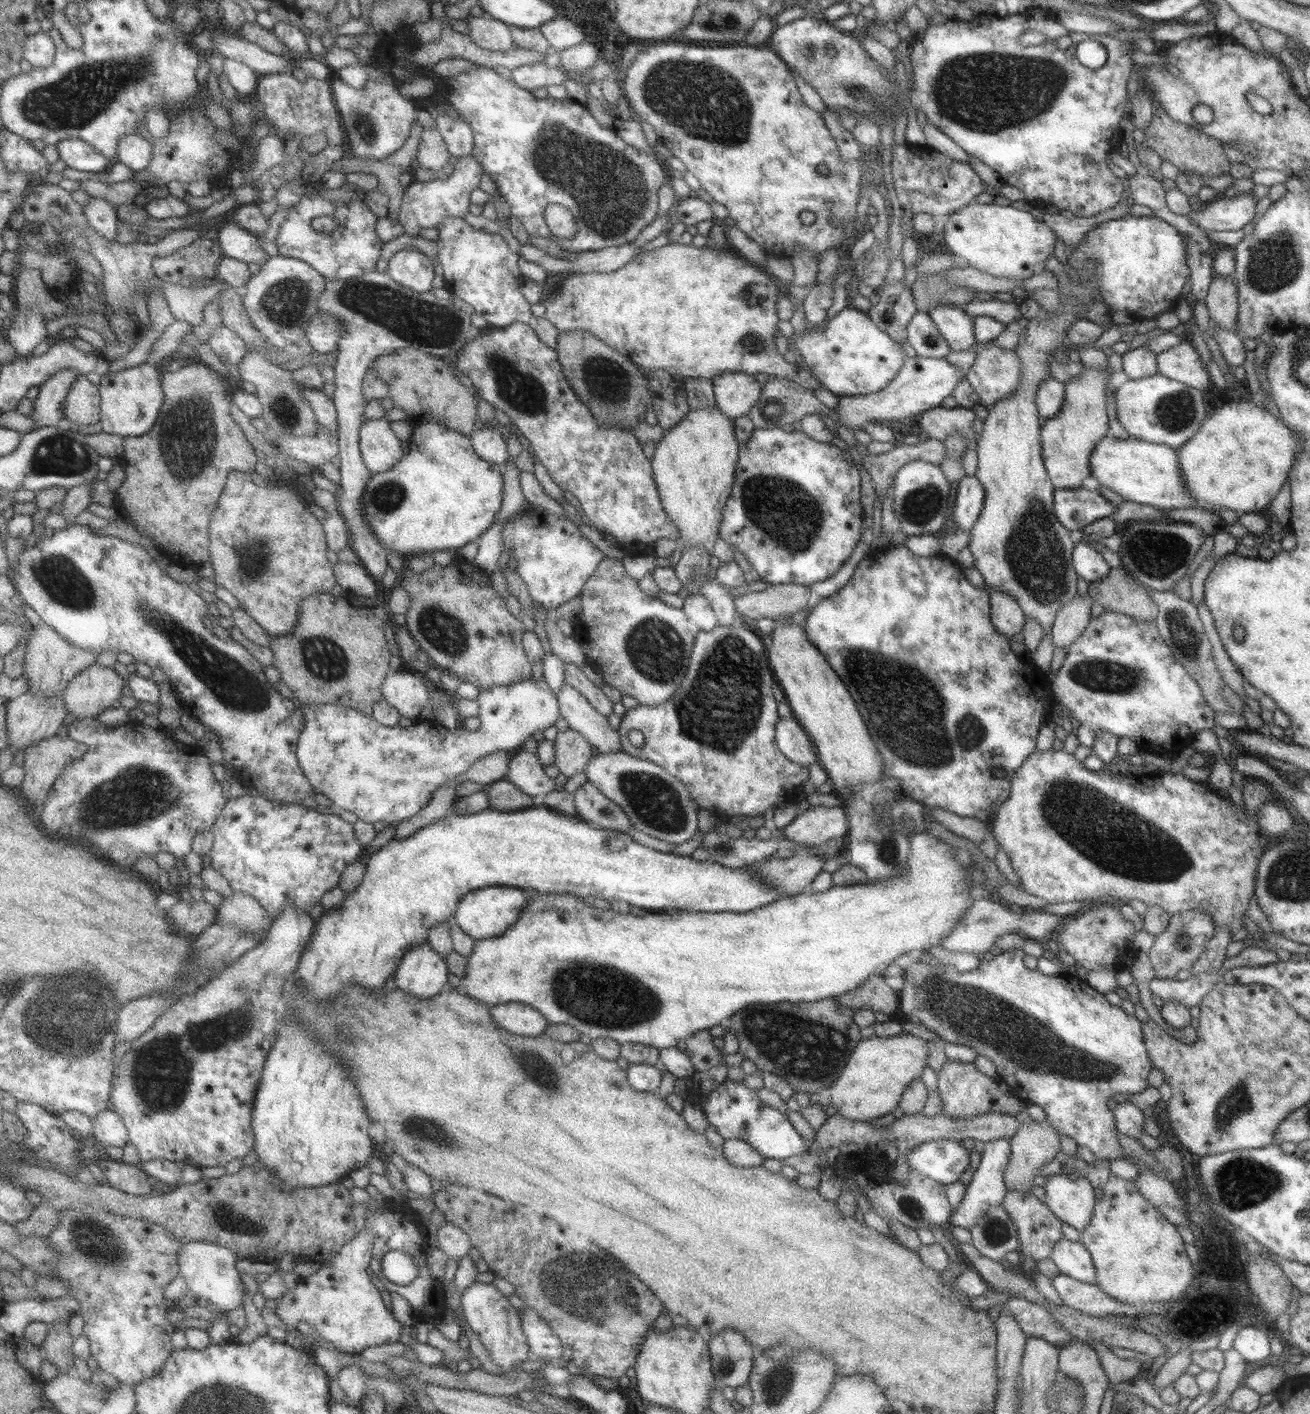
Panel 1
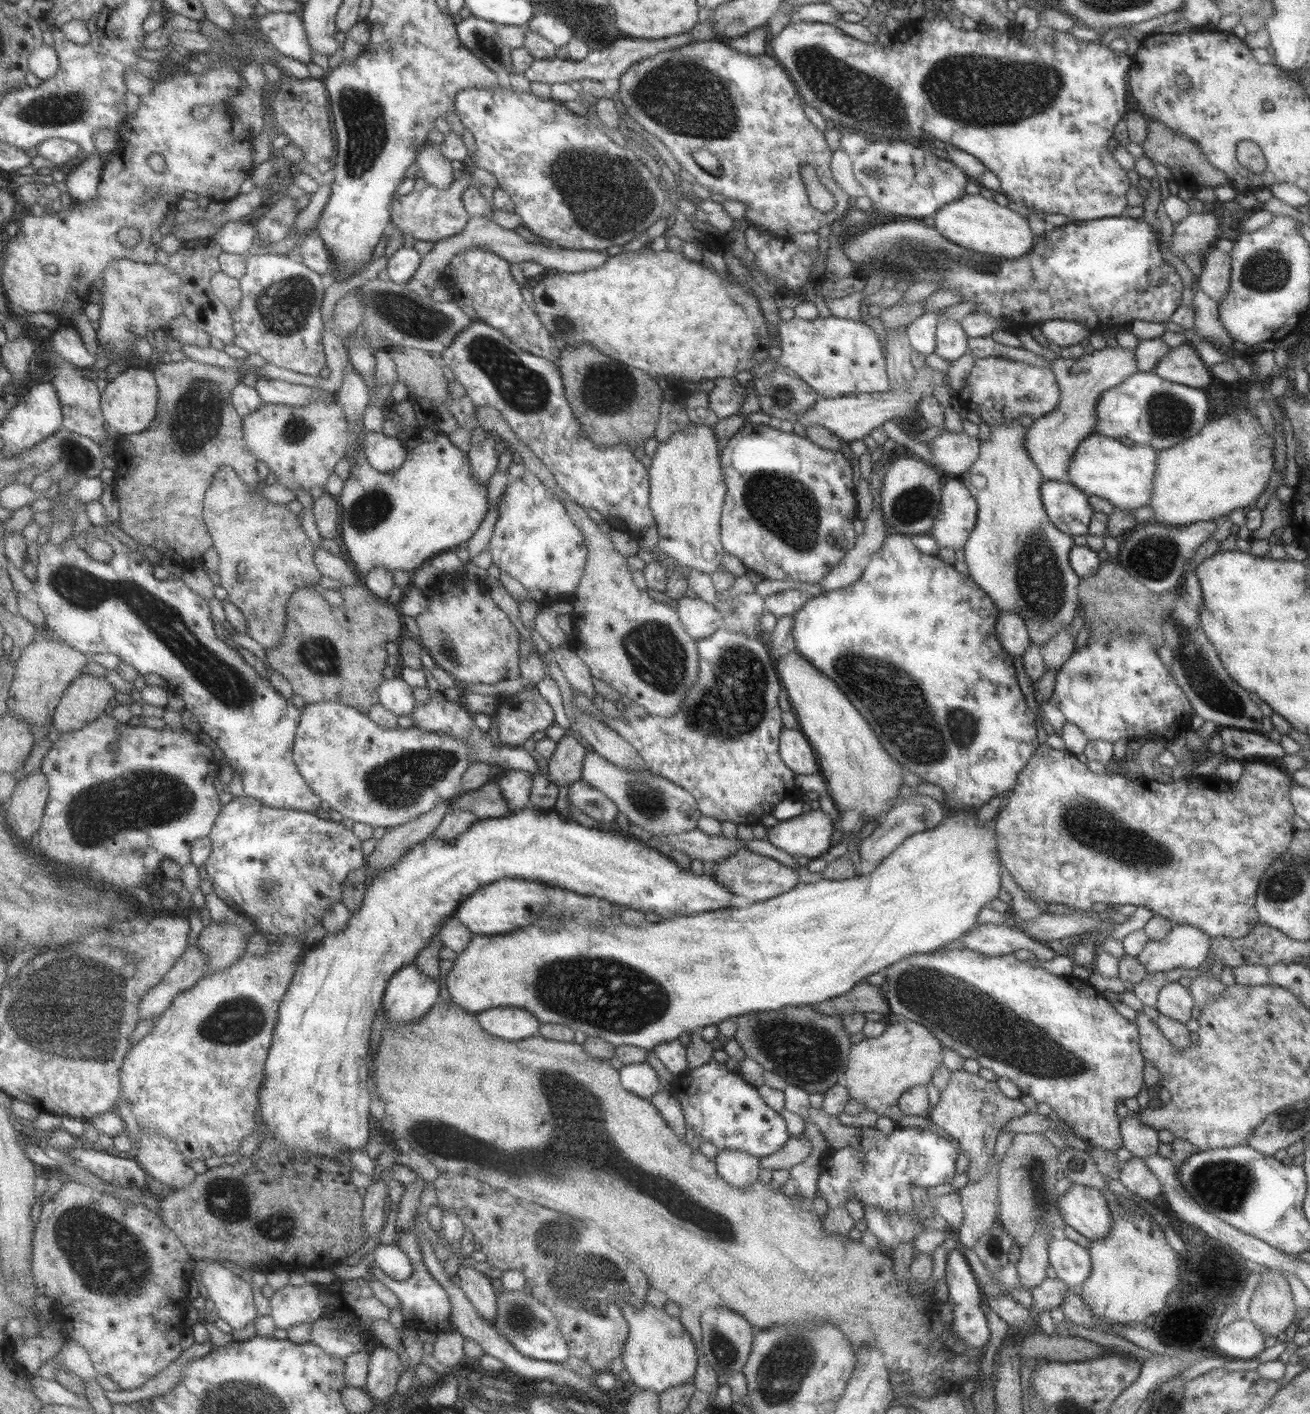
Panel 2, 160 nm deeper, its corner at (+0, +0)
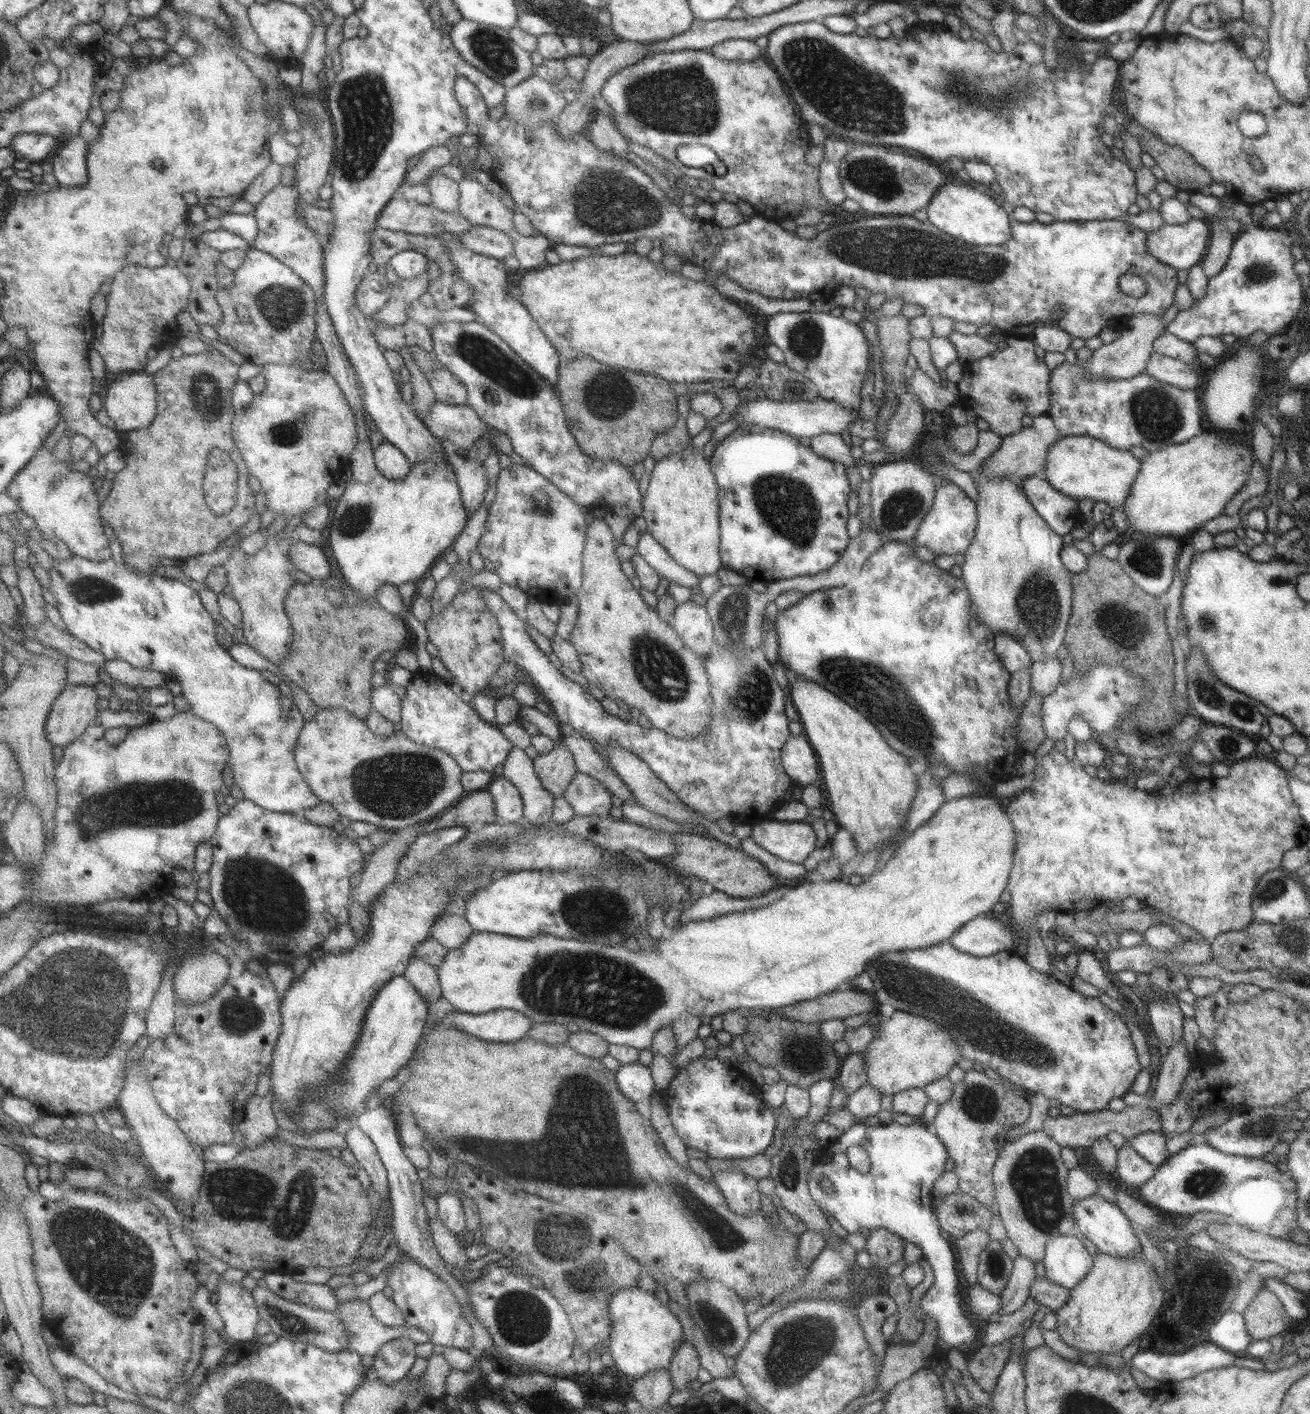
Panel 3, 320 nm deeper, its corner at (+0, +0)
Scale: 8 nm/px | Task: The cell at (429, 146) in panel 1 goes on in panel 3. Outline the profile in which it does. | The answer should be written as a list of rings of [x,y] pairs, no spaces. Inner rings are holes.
[[[436,172],[429,180],[428,185],[432,192],[432,202],[445,212],[460,212],[461,182],[449,177],[447,174]]]

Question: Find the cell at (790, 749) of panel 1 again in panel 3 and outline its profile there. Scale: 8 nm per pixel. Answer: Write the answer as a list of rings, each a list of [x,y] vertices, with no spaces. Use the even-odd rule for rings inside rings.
[[[803,734],[789,736],[780,748],[780,765],[793,784],[801,788],[809,785],[820,775],[815,752]]]

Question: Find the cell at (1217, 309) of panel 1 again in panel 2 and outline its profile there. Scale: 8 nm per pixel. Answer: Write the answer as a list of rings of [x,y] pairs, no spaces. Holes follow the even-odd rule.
[[[1212,245],[1201,263],[1201,276],[1197,287],[1203,294],[1213,299],[1216,306],[1219,306],[1218,302],[1227,294],[1227,288],[1229,288],[1230,257]]]

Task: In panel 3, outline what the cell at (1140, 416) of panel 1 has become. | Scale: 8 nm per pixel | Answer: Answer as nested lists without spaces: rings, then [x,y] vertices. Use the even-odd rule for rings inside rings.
[[[1063,361],[1049,371],[1049,408],[1045,413],[1058,428],[1060,436],[1090,436],[1102,440],[1107,446],[1119,450],[1129,450],[1141,446],[1149,453],[1166,446],[1179,444],[1197,436],[1203,431],[1201,424],[1202,407],[1195,390],[1182,390],[1163,384],[1147,373],[1139,373],[1129,379],[1109,380],[1109,378],[1087,378],[1084,368],[1076,363]]]

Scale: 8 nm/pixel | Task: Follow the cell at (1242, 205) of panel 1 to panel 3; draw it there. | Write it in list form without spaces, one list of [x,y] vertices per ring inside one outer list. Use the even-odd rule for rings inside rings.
[[[1190,219],[1183,224],[1163,223],[1157,230],[1148,232],[1144,240],[1147,254],[1153,256],[1160,264],[1178,270],[1189,270],[1189,267],[1200,263],[1207,249],[1209,230],[1207,219]]]

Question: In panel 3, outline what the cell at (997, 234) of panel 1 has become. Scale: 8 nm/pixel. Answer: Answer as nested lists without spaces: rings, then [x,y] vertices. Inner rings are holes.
[[[950,179],[947,183],[939,185],[931,195],[925,212],[935,228],[966,244],[997,246],[1010,239],[1011,216],[993,201],[993,197],[968,187],[967,180],[965,184],[954,184],[954,180]]]

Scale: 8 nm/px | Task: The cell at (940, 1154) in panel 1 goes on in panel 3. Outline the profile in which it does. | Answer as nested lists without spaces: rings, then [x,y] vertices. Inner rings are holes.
[[[919,1120],[907,1126],[893,1121],[888,1125],[879,1123],[872,1127],[863,1123],[855,1123],[837,1137],[837,1142],[833,1142],[833,1146],[829,1144],[821,1150],[823,1152],[814,1155],[815,1164],[806,1171],[808,1193],[815,1201],[816,1206],[822,1210],[822,1213],[825,1213],[825,1216],[833,1218],[848,1234],[859,1233],[861,1228],[868,1228],[869,1231],[872,1229],[885,1229],[886,1232],[899,1237],[905,1243],[917,1245],[921,1250],[921,1258],[929,1264],[934,1277],[933,1284],[925,1290],[925,1294],[918,1301],[921,1310],[931,1320],[935,1321],[939,1338],[948,1346],[970,1345],[977,1342],[976,1338],[982,1323],[971,1319],[970,1313],[968,1312],[967,1315],[961,1309],[961,1288],[959,1288],[959,1280],[957,1279],[957,1268],[953,1265],[953,1252],[951,1252],[948,1240],[944,1240],[939,1234],[940,1224],[938,1220],[935,1220],[936,1216],[932,1206],[932,1184],[937,1177],[945,1172],[943,1164],[948,1157],[945,1147],[939,1142],[932,1129],[927,1129],[927,1126]],[[849,1146],[861,1146],[867,1151],[870,1160],[869,1172],[861,1174],[849,1166],[846,1157],[846,1150]],[[821,1177],[828,1178],[832,1182],[835,1190],[832,1195],[821,1191],[819,1186]]]

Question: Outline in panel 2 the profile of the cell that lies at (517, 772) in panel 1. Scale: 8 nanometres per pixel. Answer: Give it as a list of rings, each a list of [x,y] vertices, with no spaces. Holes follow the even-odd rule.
[[[507,770],[500,774],[495,782],[502,788],[503,799],[507,801],[509,813],[530,807],[531,774],[526,771]]]

